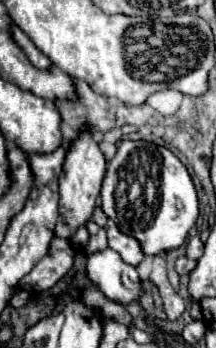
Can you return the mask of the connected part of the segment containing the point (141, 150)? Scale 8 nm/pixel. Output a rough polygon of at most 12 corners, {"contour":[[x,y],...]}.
{"contour":[[122,140],[102,210],[146,256],[186,242],[198,196],[168,148]]}

